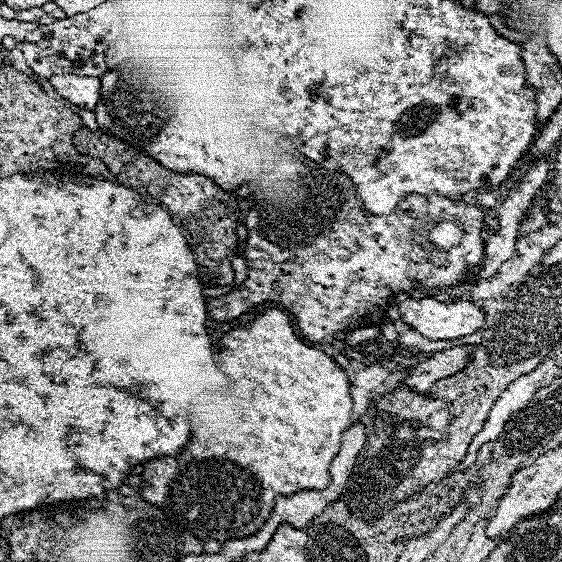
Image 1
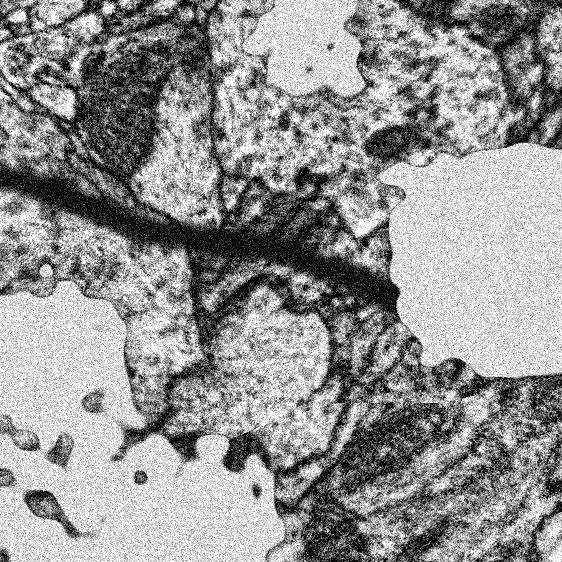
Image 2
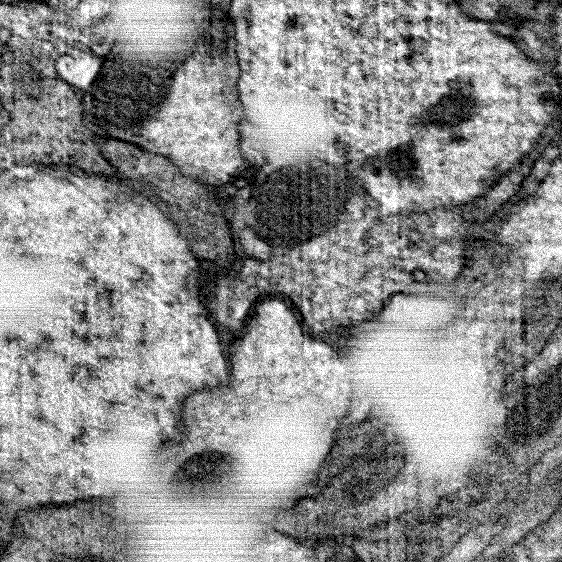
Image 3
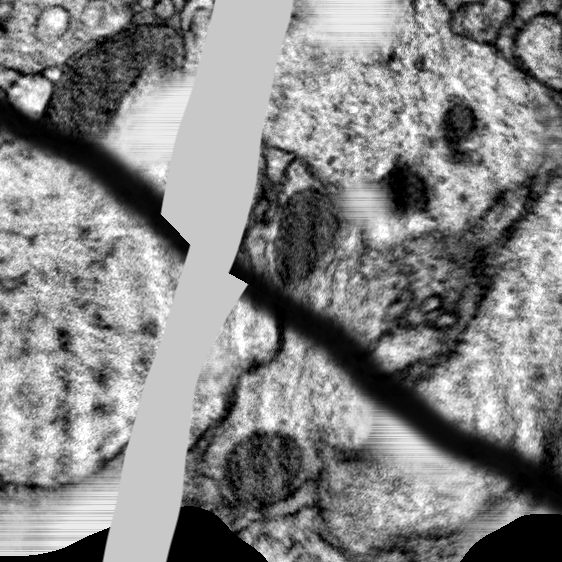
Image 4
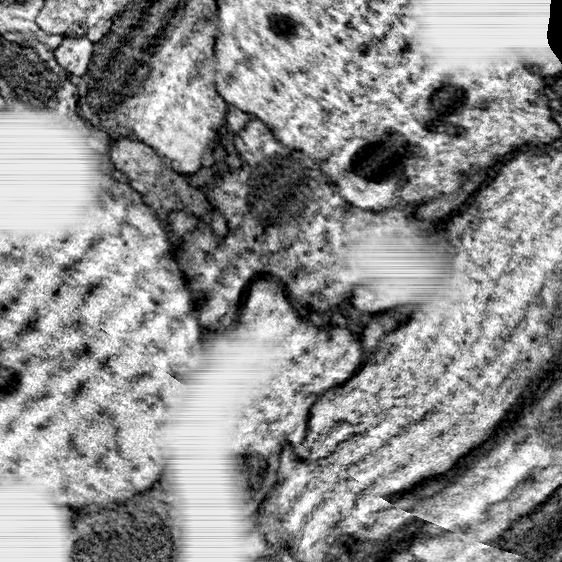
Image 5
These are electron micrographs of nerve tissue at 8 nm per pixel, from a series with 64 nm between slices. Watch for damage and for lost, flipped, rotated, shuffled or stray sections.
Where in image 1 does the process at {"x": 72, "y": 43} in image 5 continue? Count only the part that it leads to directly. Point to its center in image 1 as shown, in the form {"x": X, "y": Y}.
{"x": 84, "y": 92}

